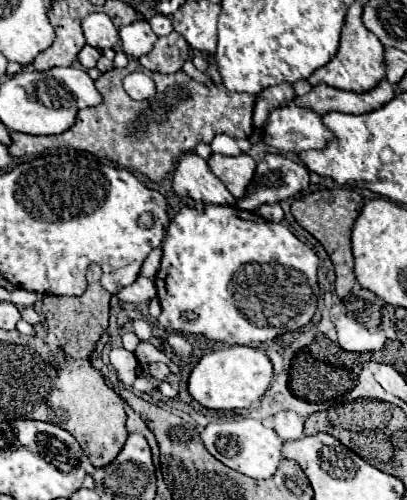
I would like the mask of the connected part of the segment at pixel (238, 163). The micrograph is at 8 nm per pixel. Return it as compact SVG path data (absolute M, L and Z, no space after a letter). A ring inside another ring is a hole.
M211 154L207 164L211 166L211 172L235 196L235 200L245 198L247 186L249 186L251 178L255 174L255 168L257 168L257 162L249 154L239 154L239 156Z

